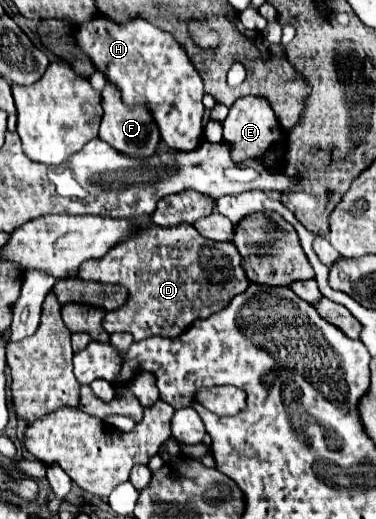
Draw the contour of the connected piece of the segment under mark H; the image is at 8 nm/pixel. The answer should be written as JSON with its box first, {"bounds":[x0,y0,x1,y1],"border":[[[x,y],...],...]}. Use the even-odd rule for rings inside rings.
{"bounds":[74,17,204,151],"border":[[[92,17],[74,31],[78,47],[92,59],[94,67],[104,73],[114,85],[120,87],[128,105],[148,103],[162,141],[176,151],[194,151],[202,143],[202,93],[204,85],[190,63],[184,49],[174,41],[170,33],[160,31],[144,19],[132,19],[130,23],[116,23],[108,17]]]}

